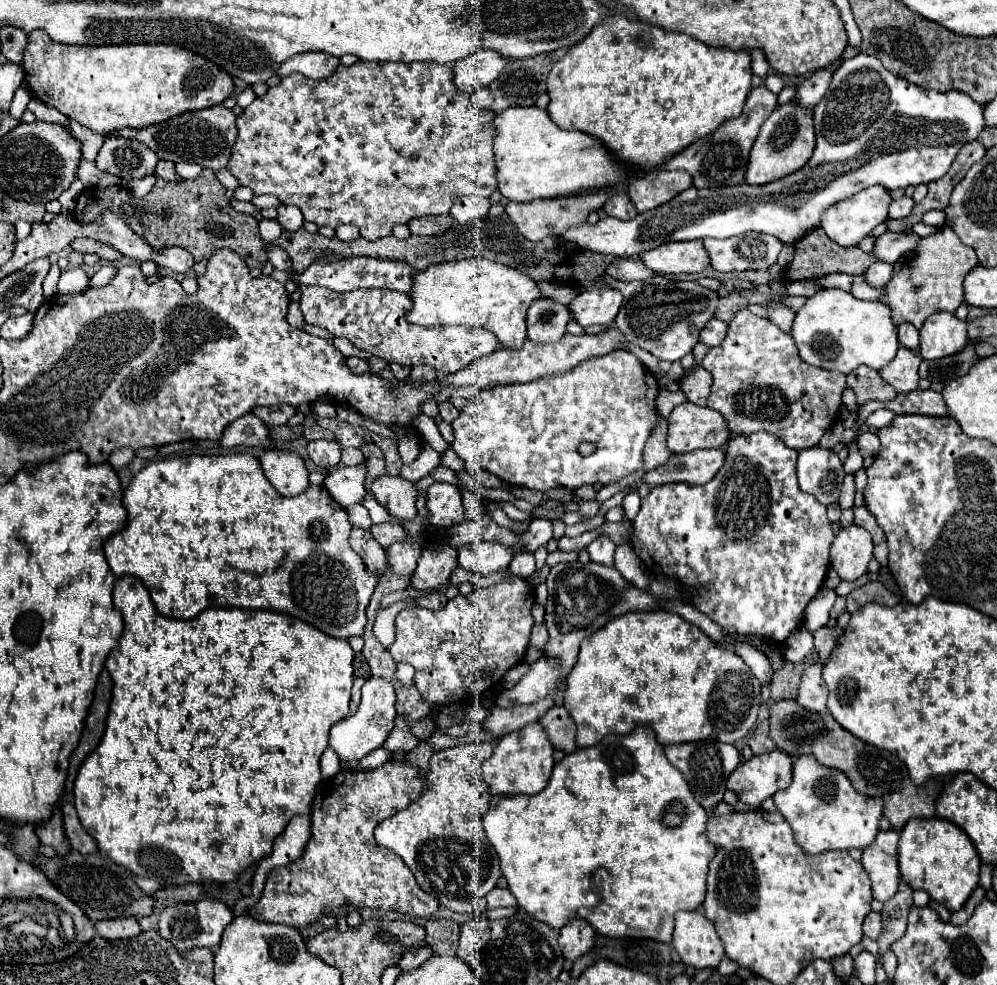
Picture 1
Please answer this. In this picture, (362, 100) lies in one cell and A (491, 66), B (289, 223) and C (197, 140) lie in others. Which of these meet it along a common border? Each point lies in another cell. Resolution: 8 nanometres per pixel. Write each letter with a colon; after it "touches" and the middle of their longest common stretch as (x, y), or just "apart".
A: touches (455, 84)
B: touches (296, 207)
C: touches (234, 141)

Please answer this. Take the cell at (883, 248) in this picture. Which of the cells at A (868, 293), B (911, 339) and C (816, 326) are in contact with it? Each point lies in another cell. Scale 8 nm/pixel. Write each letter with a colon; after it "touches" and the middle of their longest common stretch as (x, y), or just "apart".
A: apart
B: apart
C: apart

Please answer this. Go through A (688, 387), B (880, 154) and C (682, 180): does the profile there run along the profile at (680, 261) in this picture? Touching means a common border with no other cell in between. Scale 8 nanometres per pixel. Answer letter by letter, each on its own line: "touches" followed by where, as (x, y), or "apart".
A: apart
B: touches (669, 241)
C: apart

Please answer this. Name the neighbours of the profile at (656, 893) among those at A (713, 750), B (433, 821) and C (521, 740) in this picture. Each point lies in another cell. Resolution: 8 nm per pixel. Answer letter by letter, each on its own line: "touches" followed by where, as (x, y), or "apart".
A: touches (686, 781)
B: touches (489, 839)
C: touches (528, 794)

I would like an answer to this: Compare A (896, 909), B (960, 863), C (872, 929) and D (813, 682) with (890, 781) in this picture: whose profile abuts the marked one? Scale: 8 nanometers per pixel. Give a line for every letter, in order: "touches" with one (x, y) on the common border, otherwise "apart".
A: apart
B: touches (915, 817)
C: apart
D: touches (810, 710)

